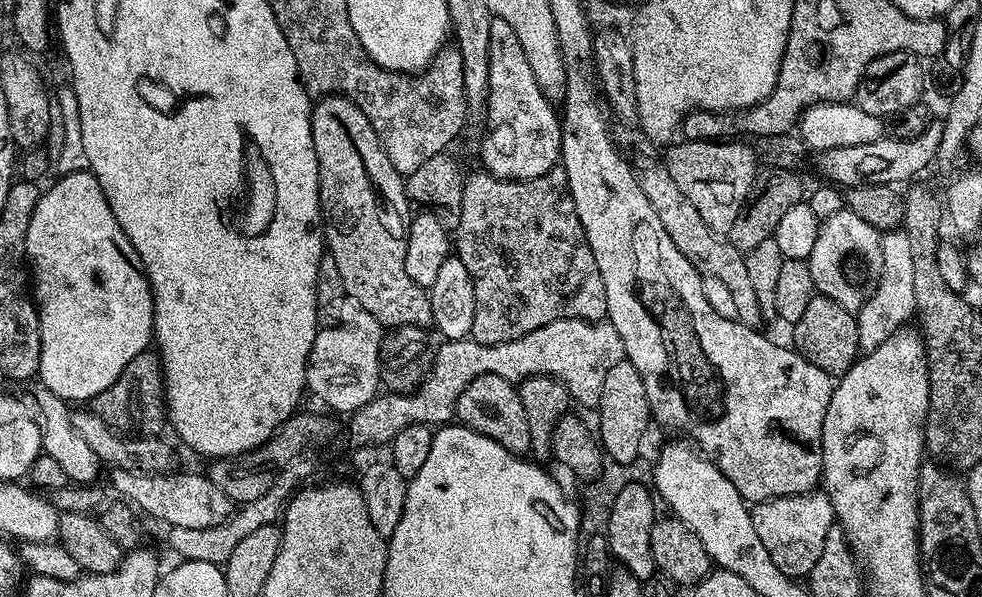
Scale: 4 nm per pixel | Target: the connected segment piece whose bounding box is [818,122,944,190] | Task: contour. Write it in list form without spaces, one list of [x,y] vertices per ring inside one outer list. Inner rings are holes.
[[[930,122],[922,134],[905,140],[895,140],[885,135],[879,140],[863,144],[862,146],[842,146],[828,148],[819,153],[820,168],[824,171],[825,181],[847,190],[863,184],[890,184],[893,186],[907,185],[915,181],[916,176],[928,163],[936,160],[936,151],[942,142],[943,123]],[[916,176],[916,177],[915,177]],[[908,180],[908,181],[907,181]]]

